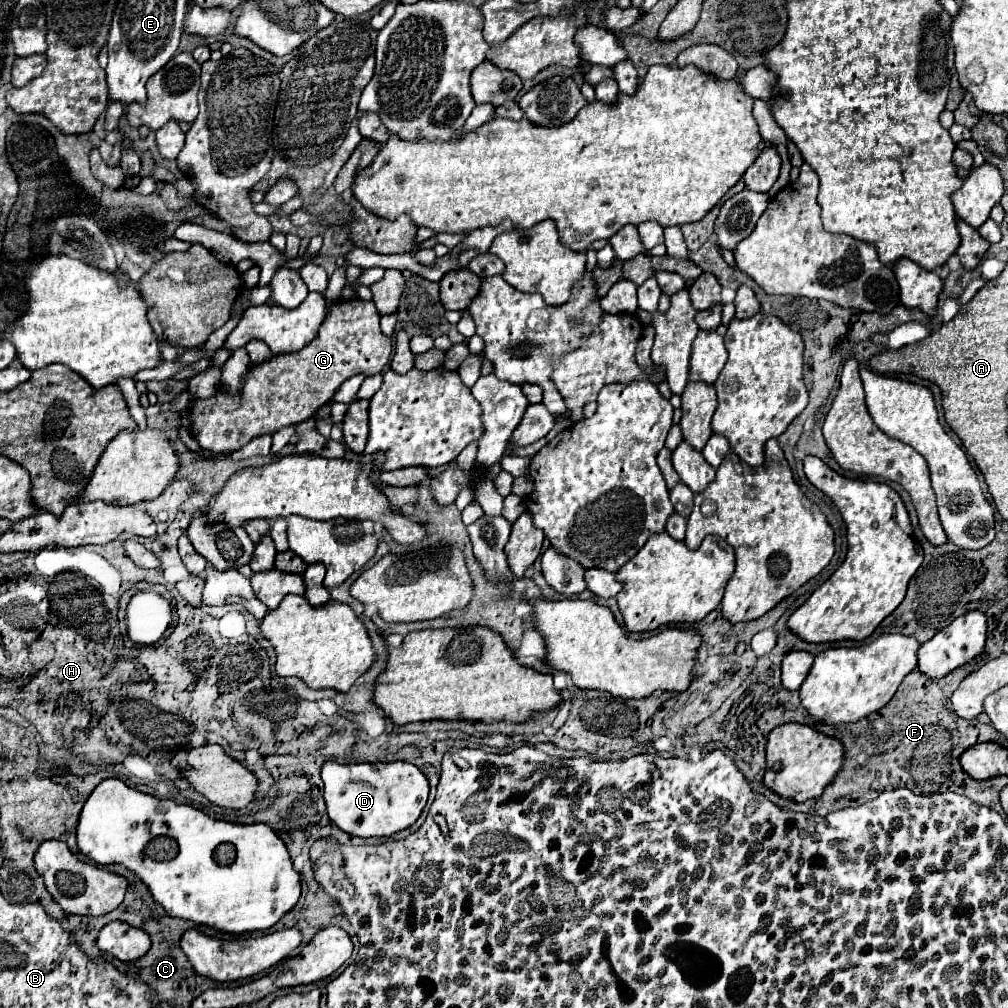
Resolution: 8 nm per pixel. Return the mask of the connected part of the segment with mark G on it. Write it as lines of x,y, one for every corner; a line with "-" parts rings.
360,298
336,300
330,306
316,338
310,344
306,344
302,350
290,352
290,354
278,354
278,356
272,356
260,364
252,364
248,368
248,372
242,376
242,382
240,382
240,388
236,394
230,394
228,390
218,386
210,398
206,398
206,400
194,398
190,404
190,420
192,420
194,440
200,444
202,450
220,454
220,452
238,450
238,448
246,446
250,440
264,436
264,434
272,434
272,432
280,430
282,426
300,424
300,422
312,418
318,408
328,404
332,400
334,392
340,388
340,384
344,380
348,380
350,376
380,374
380,370
384,368
384,364
390,358
390,352
392,352
390,338
384,336
380,330
380,314
376,314
376,306
372,300
360,300

